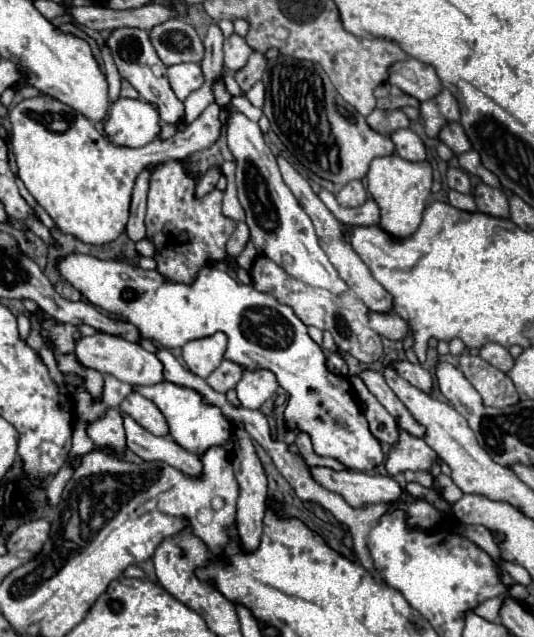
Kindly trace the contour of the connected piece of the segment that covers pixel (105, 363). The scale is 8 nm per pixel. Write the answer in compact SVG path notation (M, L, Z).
M95 334L89 338L85 336L77 342L75 352L77 352L77 358L87 368L99 370L103 374L111 374L117 380L127 382L131 386L153 386L153 384L159 384L165 380L163 378L163 364L155 354L147 352L141 344L129 342L129 340L119 338L119 336L111 336L111 334Z

